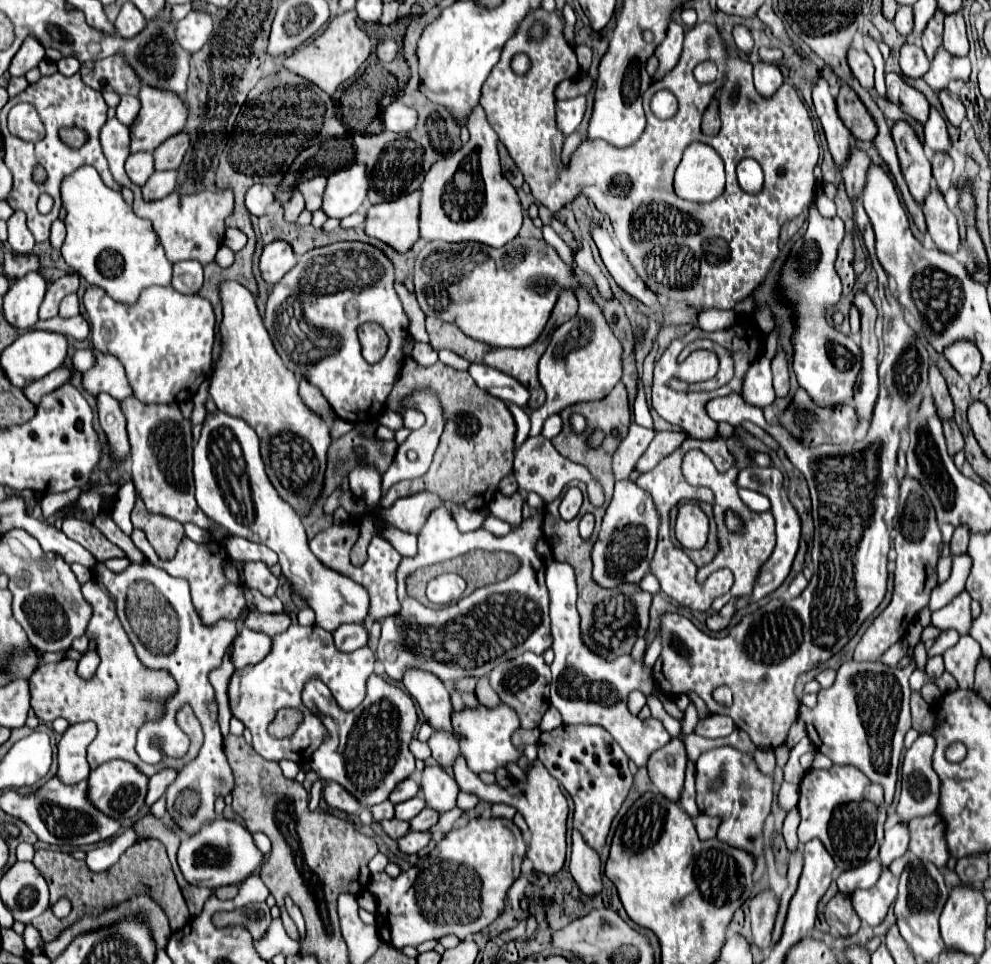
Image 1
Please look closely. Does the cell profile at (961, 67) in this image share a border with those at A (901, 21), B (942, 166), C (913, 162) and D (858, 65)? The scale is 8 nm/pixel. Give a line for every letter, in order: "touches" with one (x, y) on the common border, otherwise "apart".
A: apart
B: apart
C: apart
D: apart

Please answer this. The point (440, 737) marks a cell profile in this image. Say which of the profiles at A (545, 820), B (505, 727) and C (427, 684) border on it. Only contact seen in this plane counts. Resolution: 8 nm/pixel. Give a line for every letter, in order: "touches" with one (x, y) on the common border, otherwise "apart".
A: touches (455, 760)
B: touches (459, 748)
C: touches (449, 734)

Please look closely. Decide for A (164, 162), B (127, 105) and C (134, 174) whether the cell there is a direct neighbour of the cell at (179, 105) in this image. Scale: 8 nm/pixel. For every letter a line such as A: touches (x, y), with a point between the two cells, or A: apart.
A: touches (166, 139)
B: touches (138, 111)
C: touches (140, 151)

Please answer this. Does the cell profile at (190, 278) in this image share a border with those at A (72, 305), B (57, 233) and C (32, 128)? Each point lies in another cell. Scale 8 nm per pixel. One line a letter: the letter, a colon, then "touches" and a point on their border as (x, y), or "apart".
A: apart
B: apart
C: apart

